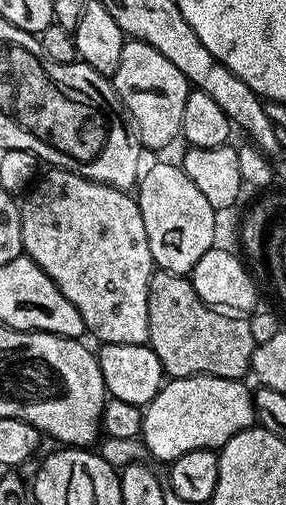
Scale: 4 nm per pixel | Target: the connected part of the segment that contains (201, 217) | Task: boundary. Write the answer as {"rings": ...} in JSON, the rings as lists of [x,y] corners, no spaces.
{"rings":[[[177,163],[154,164],[150,169],[141,173],[136,185],[136,199],[140,206],[140,214],[144,218],[144,230],[148,234],[148,250],[152,250],[155,265],[164,272],[179,274],[193,273],[196,262],[204,258],[204,254],[213,248],[213,216],[215,209],[200,194],[200,190],[192,183],[192,178],[184,174]]]}

